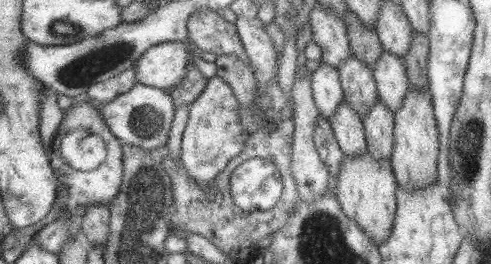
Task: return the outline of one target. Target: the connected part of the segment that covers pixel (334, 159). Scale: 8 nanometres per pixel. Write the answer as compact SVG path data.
M319 115L318 121L316 121L314 144L316 144L320 159L328 167L330 175L334 175L338 179L340 163L342 163L345 154L336 140L331 122L322 115Z

